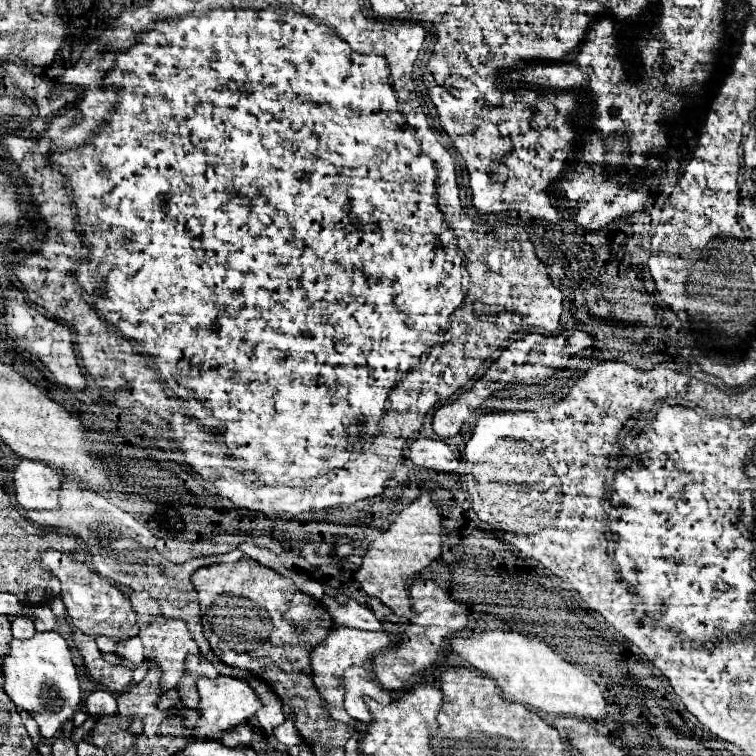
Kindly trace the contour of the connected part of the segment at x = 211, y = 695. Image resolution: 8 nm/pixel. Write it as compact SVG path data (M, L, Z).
M218 676L214 680L208 678L198 678L196 680L196 688L200 694L200 704L196 708L198 712L198 722L194 728L194 736L196 738L218 738L218 734L240 726L242 722L246 722L250 716L256 714L256 710L260 708L260 700L254 694L254 690L236 678L228 678L228 676Z

